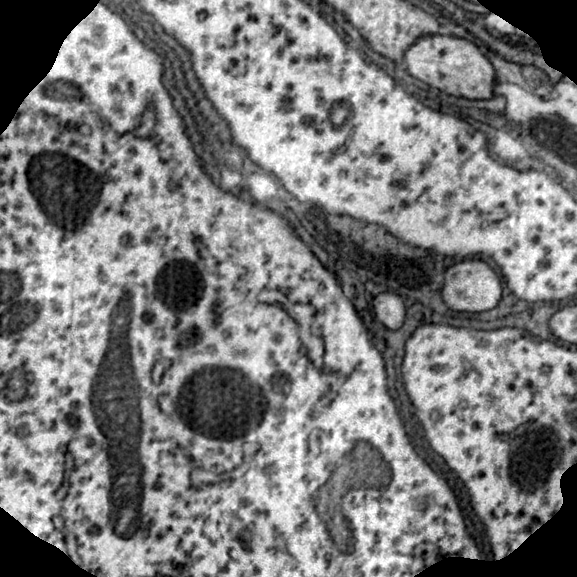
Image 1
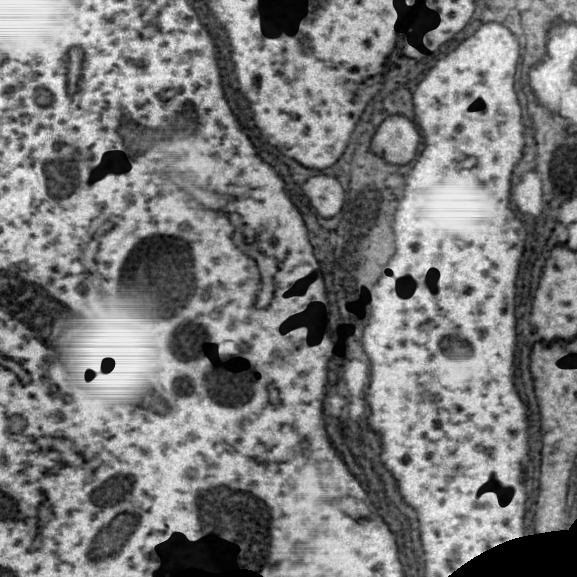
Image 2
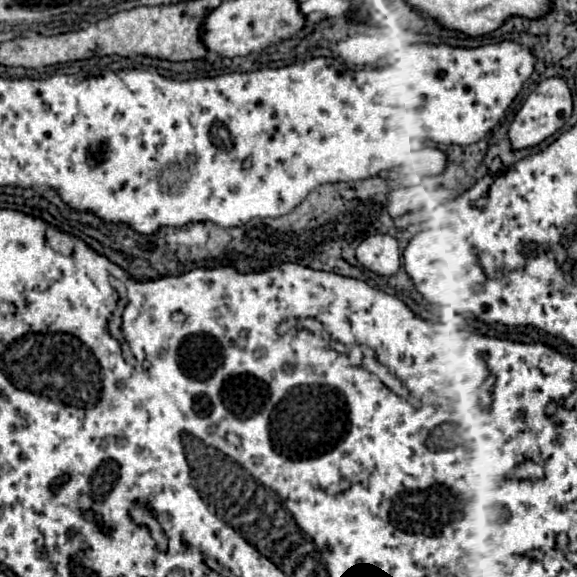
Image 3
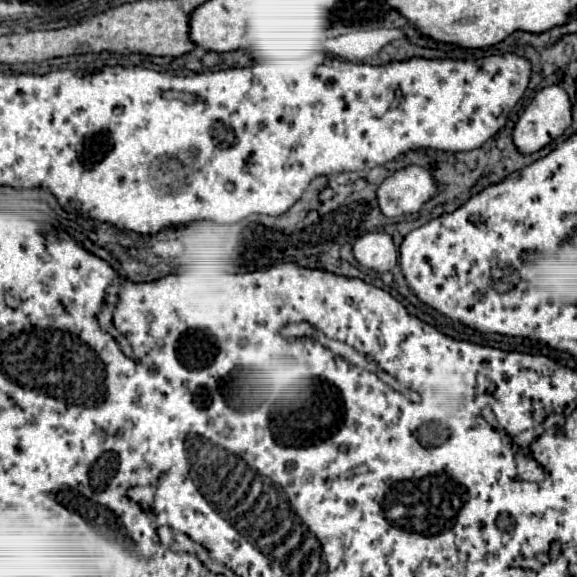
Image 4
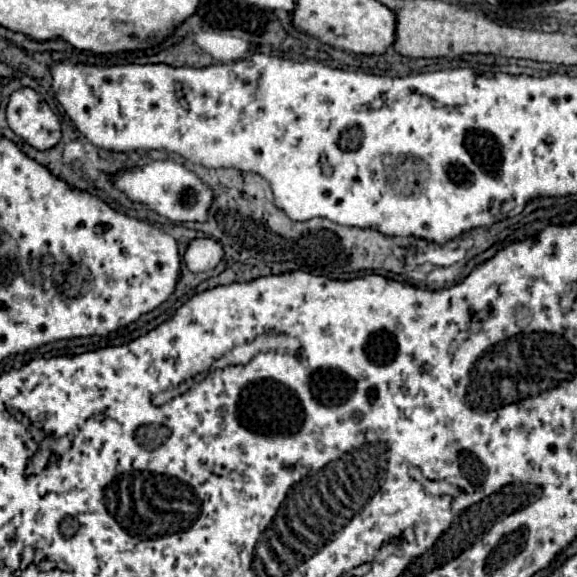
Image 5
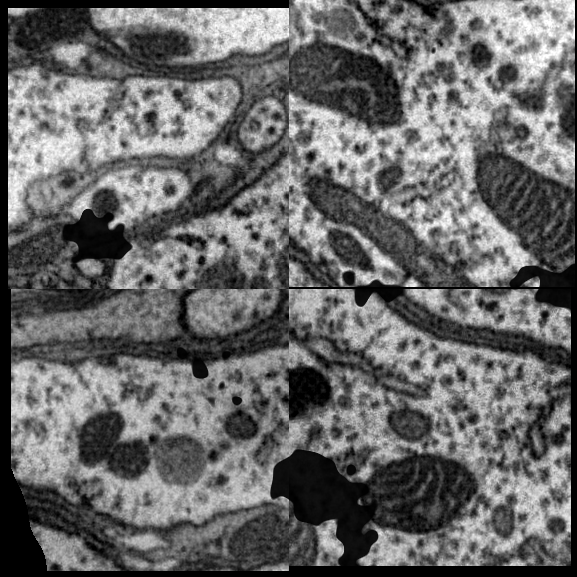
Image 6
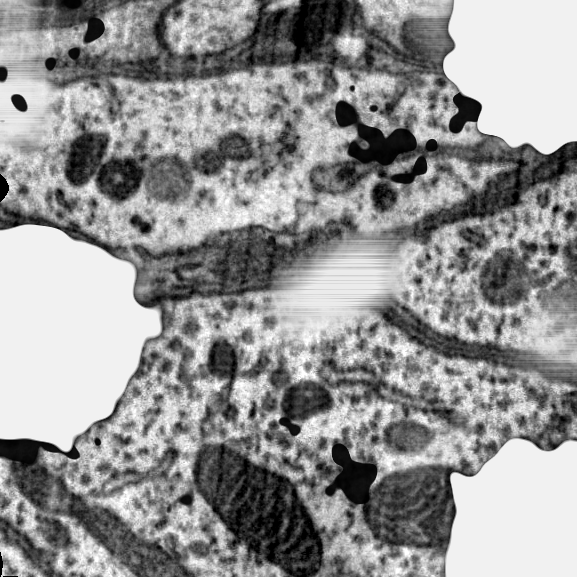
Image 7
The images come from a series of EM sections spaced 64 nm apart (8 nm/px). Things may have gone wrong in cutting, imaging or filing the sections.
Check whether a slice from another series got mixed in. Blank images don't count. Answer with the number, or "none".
none

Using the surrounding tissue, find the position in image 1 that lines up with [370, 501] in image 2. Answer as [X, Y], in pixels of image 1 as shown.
[163, 98]

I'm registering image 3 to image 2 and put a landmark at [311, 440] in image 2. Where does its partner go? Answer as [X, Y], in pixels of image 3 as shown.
[137, 282]

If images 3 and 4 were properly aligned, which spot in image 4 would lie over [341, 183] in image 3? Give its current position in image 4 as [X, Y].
[340, 177]

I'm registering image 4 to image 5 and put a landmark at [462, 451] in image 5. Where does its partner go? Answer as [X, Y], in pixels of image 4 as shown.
[114, 451]

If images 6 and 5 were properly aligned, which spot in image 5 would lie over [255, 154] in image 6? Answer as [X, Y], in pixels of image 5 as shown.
[40, 146]

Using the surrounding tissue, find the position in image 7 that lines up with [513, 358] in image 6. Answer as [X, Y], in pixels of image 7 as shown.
[520, 369]

